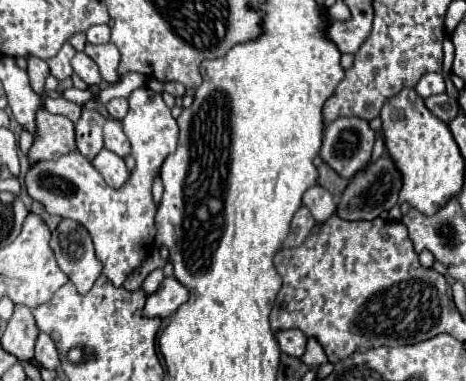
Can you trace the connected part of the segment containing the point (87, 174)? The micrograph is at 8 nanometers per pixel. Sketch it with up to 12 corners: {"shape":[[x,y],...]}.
{"shape":[[160,93],[128,97],[120,189],[78,149],[30,165],[28,195],[88,229],[122,287],[154,247],[152,183],[176,151]]}

